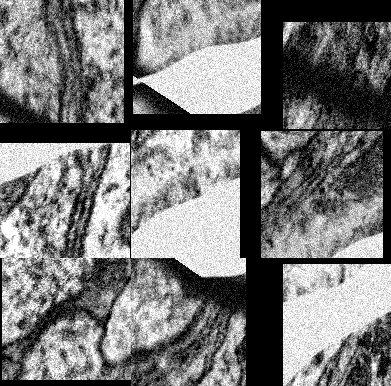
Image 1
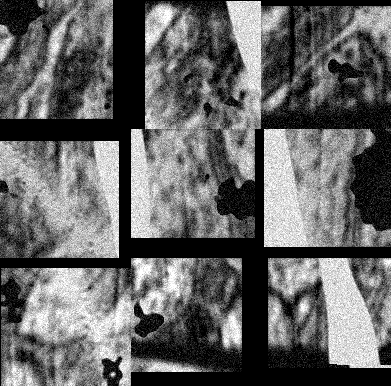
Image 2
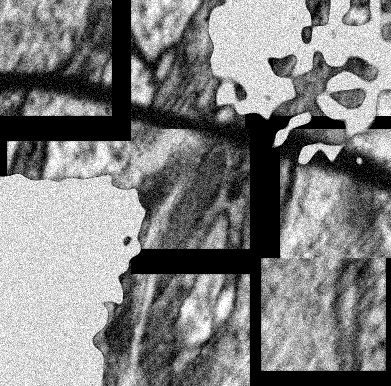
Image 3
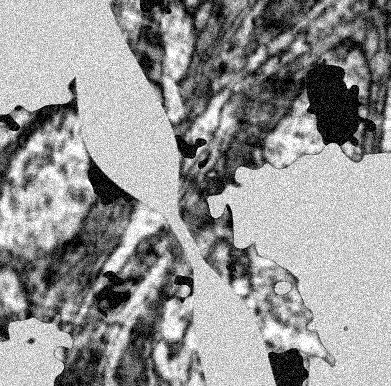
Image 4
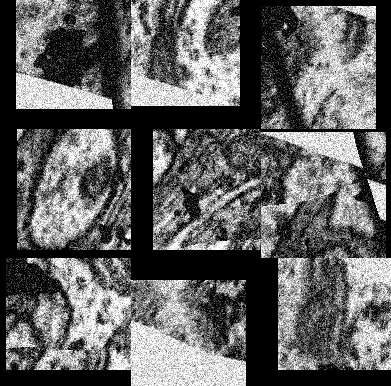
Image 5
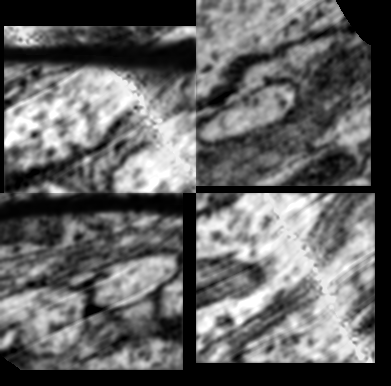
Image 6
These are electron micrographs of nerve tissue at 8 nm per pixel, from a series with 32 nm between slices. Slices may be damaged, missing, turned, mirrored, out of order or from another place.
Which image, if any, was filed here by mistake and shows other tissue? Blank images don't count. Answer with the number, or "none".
none

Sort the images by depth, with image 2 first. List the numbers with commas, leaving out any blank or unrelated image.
2, 4, 3, 1, 6, 5

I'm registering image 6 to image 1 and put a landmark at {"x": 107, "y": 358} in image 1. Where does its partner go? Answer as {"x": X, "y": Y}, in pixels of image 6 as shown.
{"x": 176, "y": 260}

